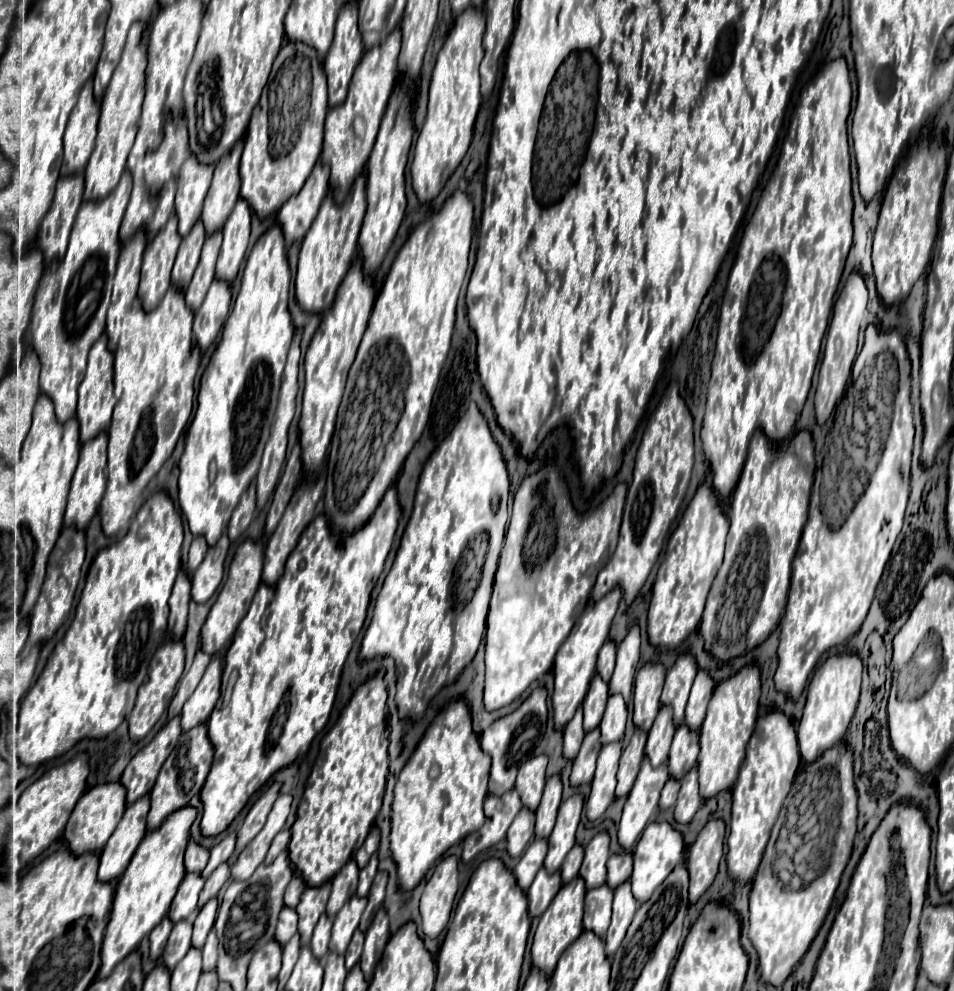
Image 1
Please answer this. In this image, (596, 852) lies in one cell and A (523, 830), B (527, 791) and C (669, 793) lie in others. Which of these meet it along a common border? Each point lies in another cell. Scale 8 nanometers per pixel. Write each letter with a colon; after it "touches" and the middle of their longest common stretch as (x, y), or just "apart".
A: apart
B: apart
C: apart

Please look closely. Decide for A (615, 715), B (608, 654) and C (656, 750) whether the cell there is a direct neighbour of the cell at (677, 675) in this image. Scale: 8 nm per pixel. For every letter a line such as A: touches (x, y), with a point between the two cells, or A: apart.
A: apart
B: apart
C: touches (672, 713)

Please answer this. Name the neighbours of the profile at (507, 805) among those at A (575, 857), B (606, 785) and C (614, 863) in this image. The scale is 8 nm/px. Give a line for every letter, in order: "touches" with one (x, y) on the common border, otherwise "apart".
A: apart
B: apart
C: apart

